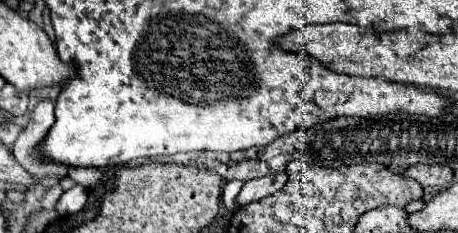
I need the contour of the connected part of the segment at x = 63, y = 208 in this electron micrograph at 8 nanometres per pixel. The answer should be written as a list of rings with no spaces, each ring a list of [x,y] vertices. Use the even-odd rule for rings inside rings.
[[[76,184],[76,186],[72,186],[70,190],[66,190],[66,192],[58,198],[58,202],[56,202],[56,212],[58,212],[60,216],[76,214],[76,212],[80,212],[80,210],[86,206],[86,202],[88,202],[88,192],[86,192],[86,188],[80,186],[80,184]]]

